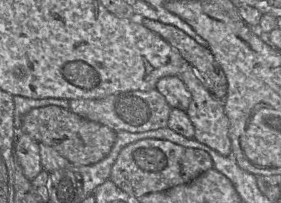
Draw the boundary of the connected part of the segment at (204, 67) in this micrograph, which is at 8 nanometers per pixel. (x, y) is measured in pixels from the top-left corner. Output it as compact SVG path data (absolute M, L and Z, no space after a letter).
M137 18L148 29L158 33L195 69L206 89L213 97L224 101L227 79L220 65L207 47L199 45L175 26L148 18Z

